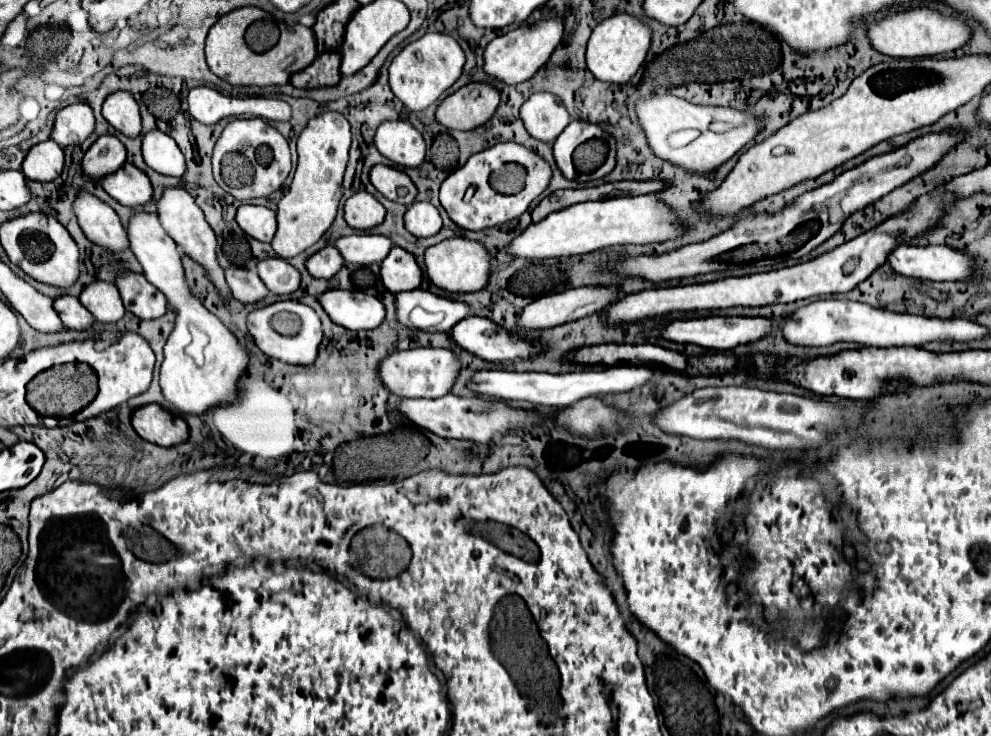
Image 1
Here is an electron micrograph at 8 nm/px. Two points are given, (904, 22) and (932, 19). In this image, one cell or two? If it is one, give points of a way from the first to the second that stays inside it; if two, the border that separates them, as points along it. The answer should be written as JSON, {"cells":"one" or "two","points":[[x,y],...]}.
{"cells":"one","points":[[918,19]]}

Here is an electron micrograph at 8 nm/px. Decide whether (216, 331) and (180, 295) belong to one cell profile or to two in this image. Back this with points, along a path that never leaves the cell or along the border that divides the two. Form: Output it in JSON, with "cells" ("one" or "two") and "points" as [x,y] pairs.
{"cells":"one","points":[[196,316]]}

